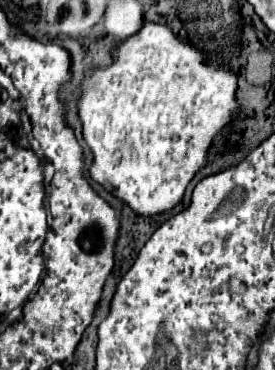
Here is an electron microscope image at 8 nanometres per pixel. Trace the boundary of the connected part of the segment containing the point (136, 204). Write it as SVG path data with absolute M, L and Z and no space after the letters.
M146 22L138 34L134 34L132 38L128 38L126 42L122 42L118 46L118 52L114 54L114 64L110 68L106 68L102 72L96 70L82 84L82 94L80 94L80 120L82 120L84 140L86 140L86 144L90 146L92 154L94 154L94 162L90 166L90 176L96 182L100 182L108 192L112 192L114 196L118 196L120 200L124 200L138 214L152 216L152 214L158 214L158 212L172 210L182 200L182 194L184 194L188 182L204 166L204 162L206 162L206 150L208 150L212 138L224 126L228 126L232 122L232 116L238 110L238 104L234 100L234 92L236 92L236 76L232 72L206 64L206 54L202 54L194 46L186 44L186 40L178 40L178 36L174 36L168 26Z

